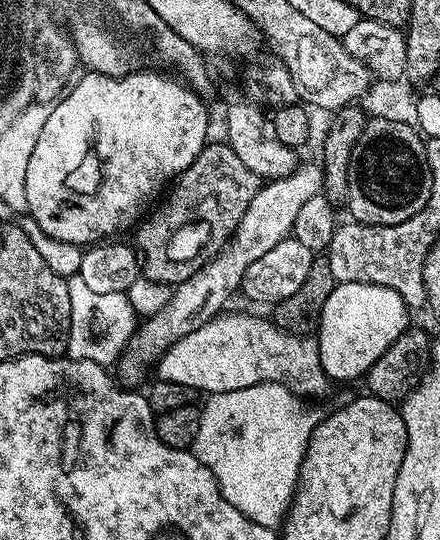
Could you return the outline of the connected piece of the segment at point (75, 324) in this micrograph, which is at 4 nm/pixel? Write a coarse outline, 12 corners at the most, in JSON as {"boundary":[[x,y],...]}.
{"boundary":[[68,277],[67,354],[110,367],[134,337],[124,292]]}

